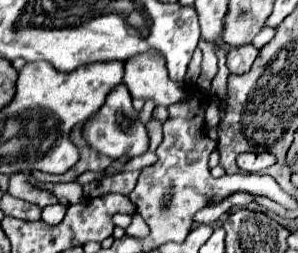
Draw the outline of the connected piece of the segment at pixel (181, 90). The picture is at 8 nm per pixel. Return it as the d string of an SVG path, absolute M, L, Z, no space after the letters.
M155 51L127 59L123 83L133 99L151 99L156 106L169 107L187 97L186 83L169 79L165 59Z

